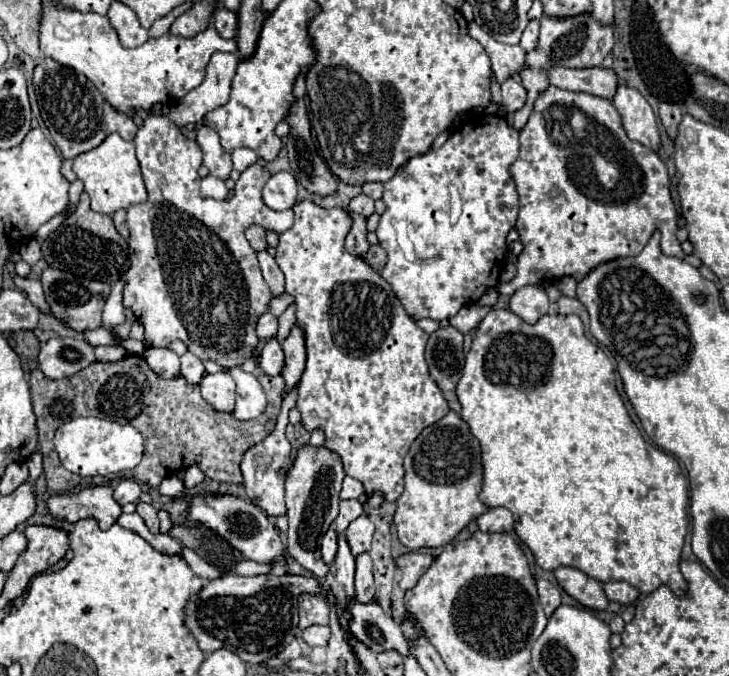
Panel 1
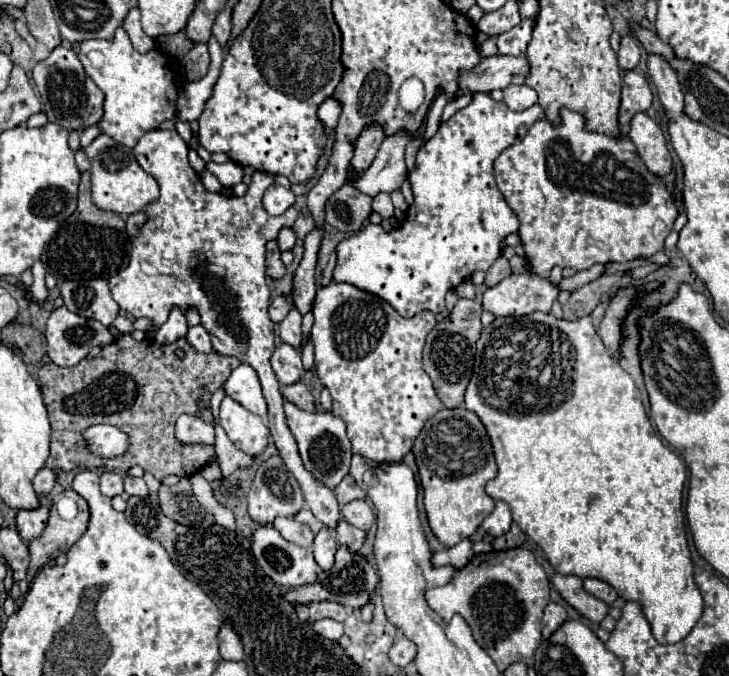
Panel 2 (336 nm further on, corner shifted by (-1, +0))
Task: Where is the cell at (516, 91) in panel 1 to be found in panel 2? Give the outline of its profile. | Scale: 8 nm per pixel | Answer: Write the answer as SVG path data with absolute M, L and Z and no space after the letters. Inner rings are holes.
M510 85L504 89L504 103L512 111L524 111L538 101L538 95L528 85Z

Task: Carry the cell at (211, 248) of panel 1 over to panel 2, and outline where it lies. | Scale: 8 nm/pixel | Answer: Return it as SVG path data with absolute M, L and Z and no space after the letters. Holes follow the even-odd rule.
M162 129L148 131L134 147L134 157L140 163L140 167L158 181L160 197L154 205L150 203L146 209L148 223L142 227L140 235L134 239L132 253L130 253L130 265L110 279L110 291L112 291L114 301L120 305L122 311L126 311L134 317L152 319L156 329L168 319L170 307L174 307L174 305L178 305L182 309L196 307L200 311L202 325L216 341L216 343L212 343L216 353L232 355L236 359L252 365L254 371L258 373L260 383L262 383L262 391L264 391L264 397L268 403L268 427L270 427L270 433L274 437L274 445L276 445L280 457L284 459L288 471L300 483L300 487L304 491L306 505L310 507L314 517L320 519L326 527L334 529L338 519L340 519L338 501L334 499L332 489L328 489L324 483L316 481L314 475L304 469L298 447L296 447L296 439L286 425L284 407L282 407L284 399L280 395L280 383L278 383L278 379L270 367L270 357L274 353L274 323L268 317L270 289L266 285L266 269L264 269L266 241L276 239L278 231L282 227L294 225L296 215L298 215L296 209L290 207L286 213L282 213L278 217L272 217L266 213L266 209L262 207L262 195L266 191L266 185L274 183L274 177L270 173L264 173L264 171L254 173L252 183L248 185L250 189L244 197L236 197L236 195L228 197L222 193L206 191L202 181L200 181L200 175L188 163L188 145L180 139L180 135L176 131L162 131ZM160 163L168 163L168 165L160 165ZM198 221L204 221L204 223L198 225ZM218 223L220 223L220 233L218 233ZM144 265L152 265L152 269L144 269ZM222 297L226 299L226 303L218 303Z

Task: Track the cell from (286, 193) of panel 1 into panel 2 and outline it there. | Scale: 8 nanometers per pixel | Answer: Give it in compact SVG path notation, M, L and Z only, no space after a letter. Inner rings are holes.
M274 183L266 189L262 201L264 201L264 209L270 215L282 215L288 207L294 205L294 193L290 189L284 189L282 185Z

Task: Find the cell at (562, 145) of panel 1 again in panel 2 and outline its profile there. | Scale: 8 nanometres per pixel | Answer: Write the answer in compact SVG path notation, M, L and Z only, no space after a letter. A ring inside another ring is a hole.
M562 109L560 117L562 125L558 127L546 119L536 121L520 143L504 149L494 161L498 189L520 219L518 235L530 271L536 275L550 275L554 265L584 271L594 263L626 263L634 257L650 257L662 251L678 211L664 183L652 175L638 157L634 143L628 137L614 139L586 131L584 117L576 111Z

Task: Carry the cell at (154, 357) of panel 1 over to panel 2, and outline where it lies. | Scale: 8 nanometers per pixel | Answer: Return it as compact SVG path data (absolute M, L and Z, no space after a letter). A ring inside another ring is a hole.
M174 307L168 315L168 321L158 329L158 333L154 335L154 339L158 343L174 343L180 337L186 337L188 333L188 319L186 319L186 311L180 307Z

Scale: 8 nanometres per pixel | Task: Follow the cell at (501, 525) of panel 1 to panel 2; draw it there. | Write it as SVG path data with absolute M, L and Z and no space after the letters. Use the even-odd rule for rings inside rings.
M496 501L496 509L484 519L482 529L492 537L500 537L510 529L510 523L512 523L510 507L504 501Z

